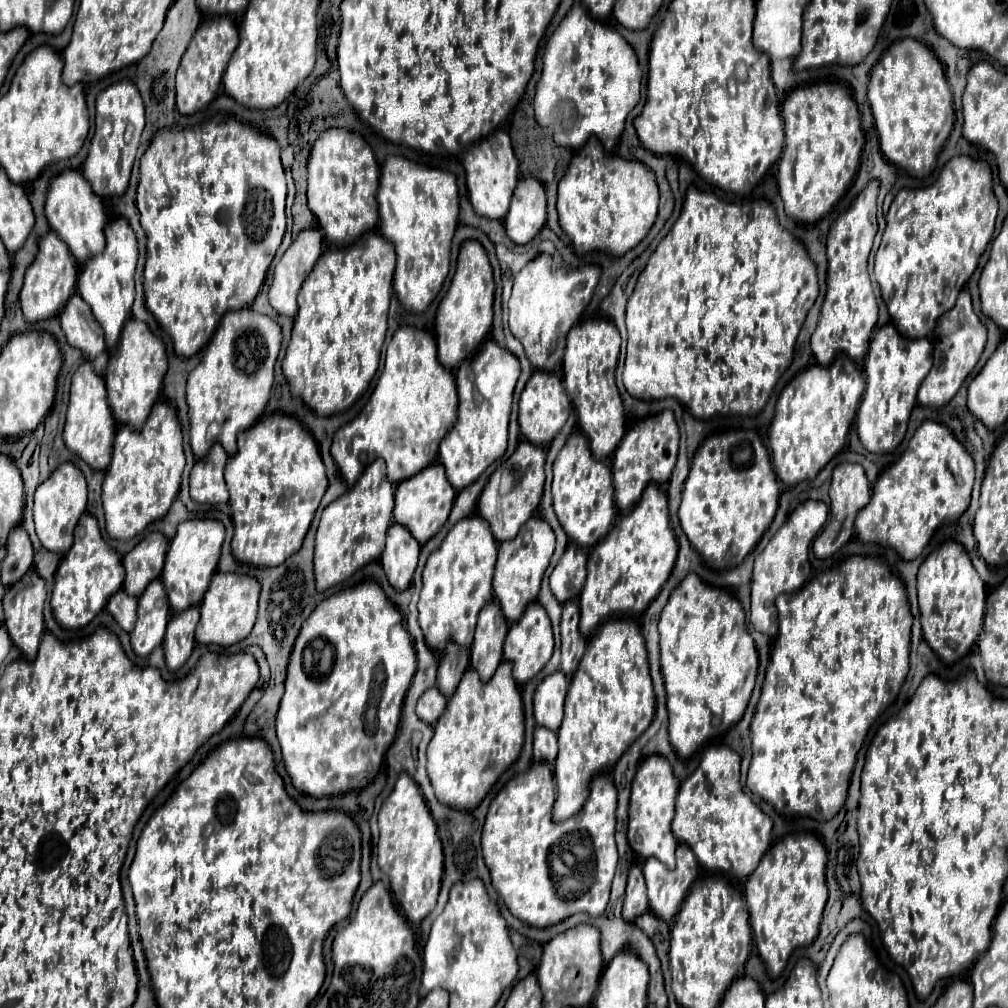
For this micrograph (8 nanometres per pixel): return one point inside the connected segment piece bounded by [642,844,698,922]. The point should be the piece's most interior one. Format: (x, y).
(666, 888)

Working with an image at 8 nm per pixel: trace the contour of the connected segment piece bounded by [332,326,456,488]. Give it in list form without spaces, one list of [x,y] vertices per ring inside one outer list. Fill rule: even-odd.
[[[404,326],[392,336],[384,370],[370,394],[366,406],[354,420],[338,428],[332,438],[332,458],[344,480],[352,488],[370,460],[384,458],[392,484],[410,474],[418,474],[436,460],[440,438],[456,418],[456,382],[436,358],[436,340],[430,332]]]

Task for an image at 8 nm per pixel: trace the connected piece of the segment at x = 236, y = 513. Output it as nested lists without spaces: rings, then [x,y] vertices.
[[[282,410],[256,422],[238,438],[238,450],[228,458],[224,480],[230,490],[234,522],[232,554],[252,566],[280,566],[300,550],[316,508],[328,490],[326,468],[312,434]]]

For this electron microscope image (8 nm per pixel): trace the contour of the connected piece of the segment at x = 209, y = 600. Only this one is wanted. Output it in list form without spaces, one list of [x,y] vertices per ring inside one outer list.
[[[216,572],[212,582],[200,602],[200,622],[196,628],[196,642],[198,644],[218,644],[218,646],[232,646],[244,640],[256,620],[256,604],[260,594],[260,582],[252,576],[242,574],[224,574]]]

